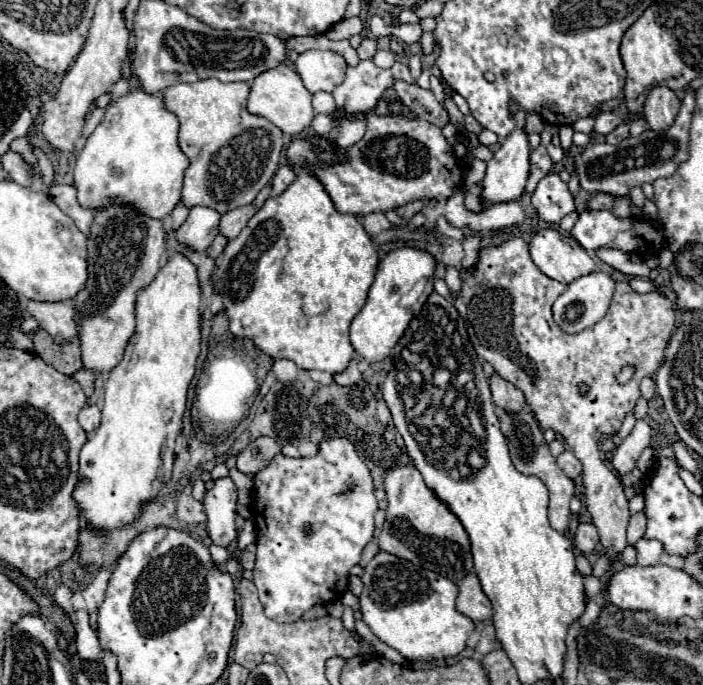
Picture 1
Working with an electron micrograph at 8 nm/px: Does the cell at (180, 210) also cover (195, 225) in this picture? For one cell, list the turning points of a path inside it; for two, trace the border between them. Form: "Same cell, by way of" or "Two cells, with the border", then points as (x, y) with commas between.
Two cells, with the border (176, 230), (179, 229), (179, 227), (181, 227), (181, 225), (183, 225), (183, 223), (187, 220), (188, 214), (190, 213), (190, 208)

